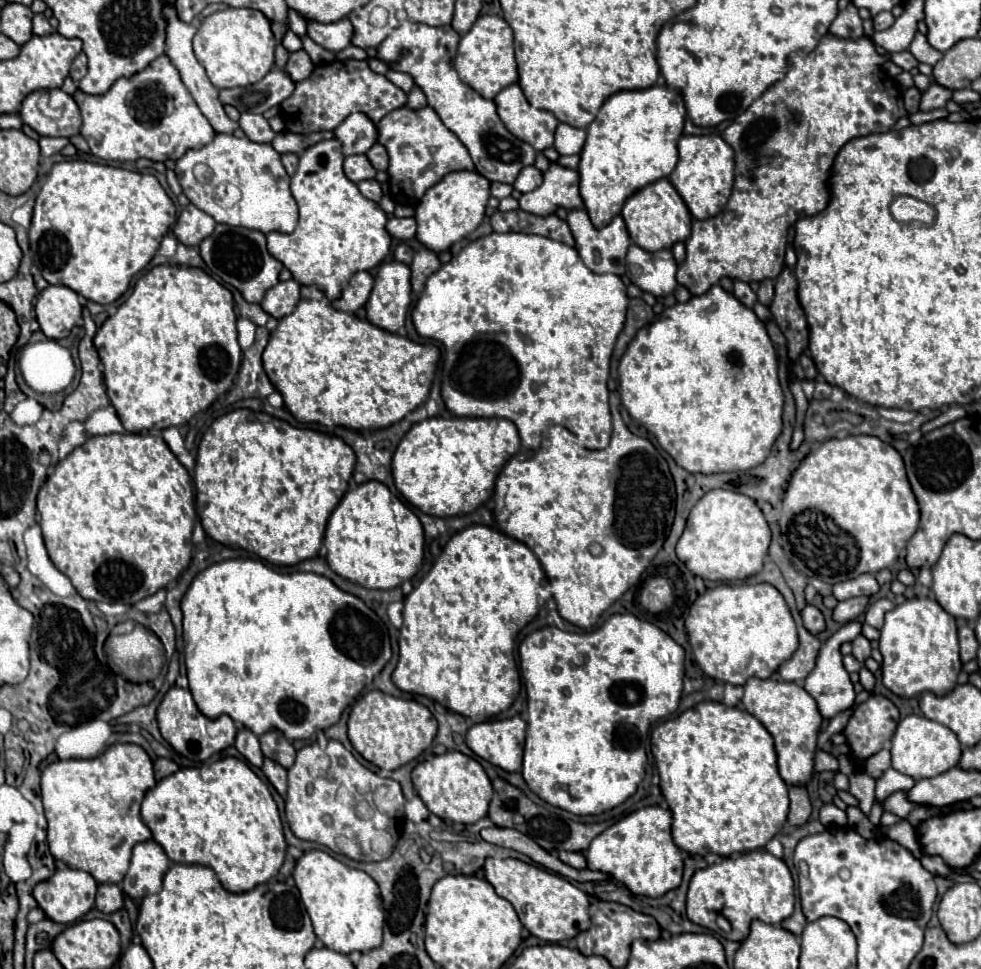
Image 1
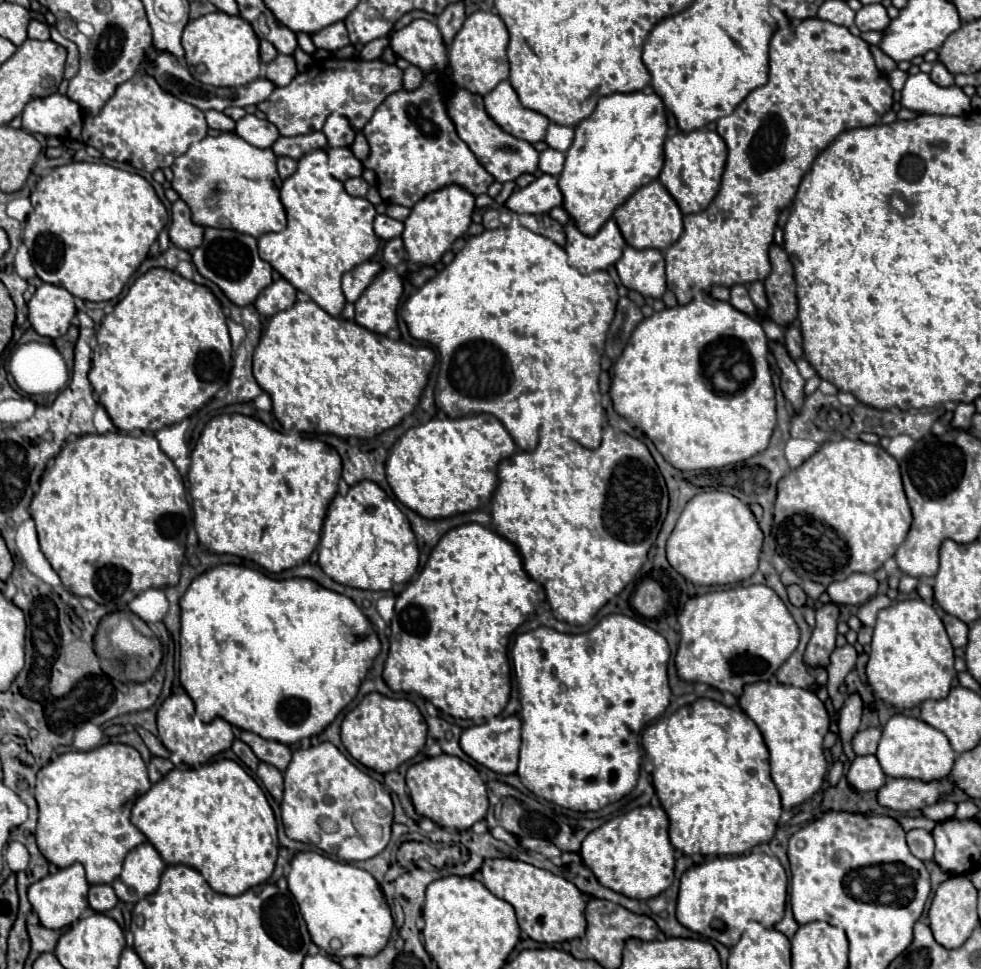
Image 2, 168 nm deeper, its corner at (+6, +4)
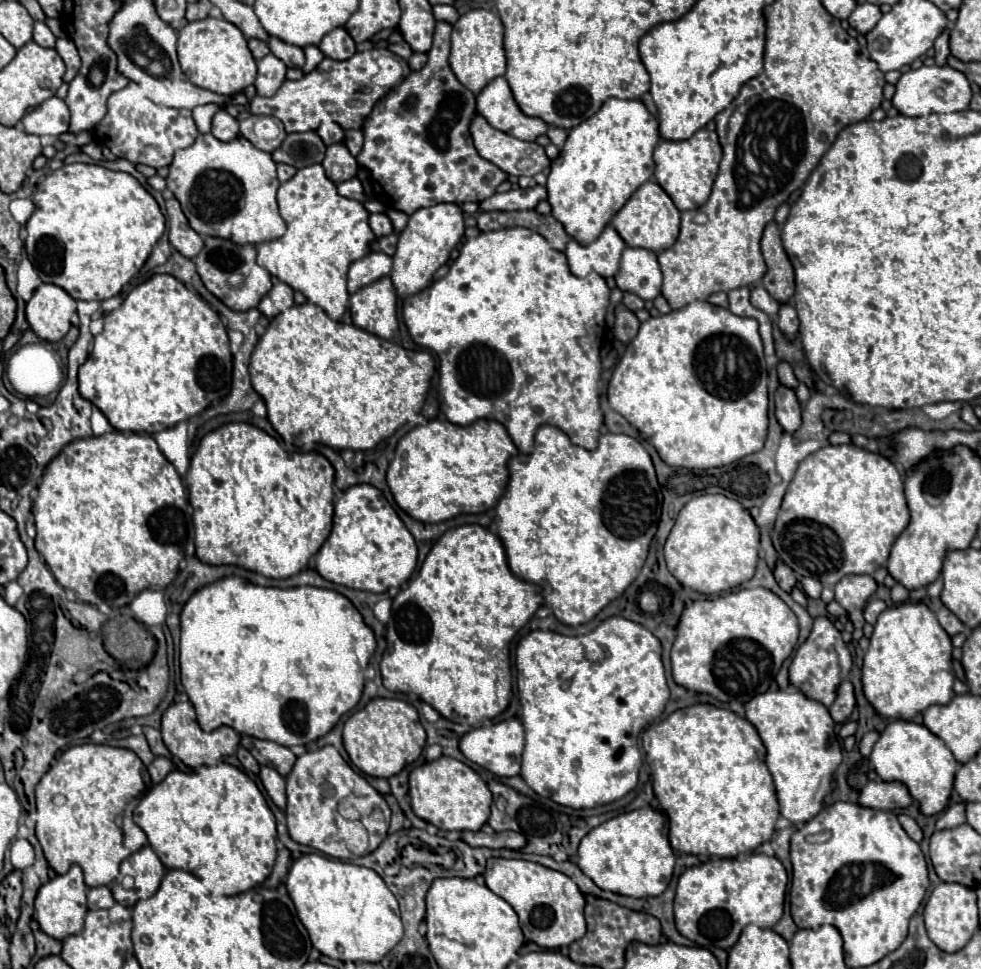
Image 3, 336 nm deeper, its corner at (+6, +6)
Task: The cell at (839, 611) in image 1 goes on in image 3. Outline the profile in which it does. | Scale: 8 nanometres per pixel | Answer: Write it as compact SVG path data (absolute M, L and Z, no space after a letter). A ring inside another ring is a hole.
M815 618L809 638L797 648L791 666L789 666L789 684L791 688L803 692L807 698L831 706L837 698L837 686L847 678L851 670L851 652L843 642L839 630L827 618Z

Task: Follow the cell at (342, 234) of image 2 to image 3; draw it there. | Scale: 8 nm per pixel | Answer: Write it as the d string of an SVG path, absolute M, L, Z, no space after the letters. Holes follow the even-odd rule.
M313 164L307 168L297 170L297 174L283 182L277 190L277 204L279 204L279 214L287 222L287 232L285 236L263 242L257 246L257 264L263 266L271 276L279 278L293 290L301 292L309 302L315 306L323 308L323 312L339 320L347 308L349 302L349 292L347 292L347 268L351 262L363 258L371 250L371 242L375 240L375 234L369 228L369 212L363 208L361 202L349 200L337 194L337 188L329 178L325 176L325 170L321 164Z

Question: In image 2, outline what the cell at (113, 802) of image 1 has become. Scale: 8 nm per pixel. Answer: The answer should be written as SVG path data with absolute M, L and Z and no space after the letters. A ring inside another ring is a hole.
M103 744L89 752L67 752L57 760L49 762L37 772L35 800L39 804L37 822L37 846L41 854L57 868L67 868L75 862L83 864L89 884L111 884L119 874L123 860L129 850L145 842L145 834L129 822L129 812L139 796L139 790L149 790L151 782L147 776L141 754L127 744Z

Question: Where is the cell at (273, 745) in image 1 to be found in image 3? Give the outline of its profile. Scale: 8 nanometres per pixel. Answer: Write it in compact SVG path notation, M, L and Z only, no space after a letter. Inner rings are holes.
M241 736L241 746L247 748L257 758L259 764L275 768L281 776L287 776L297 760L297 756L289 748L285 748L277 742L271 742L271 740Z

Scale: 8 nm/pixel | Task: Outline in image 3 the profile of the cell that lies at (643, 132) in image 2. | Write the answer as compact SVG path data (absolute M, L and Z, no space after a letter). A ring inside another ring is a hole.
M609 98L597 114L569 130L567 142L559 156L551 162L551 172L547 176L547 202L551 206L551 216L557 218L565 232L577 240L581 246L593 242L597 234L611 222L611 218L623 208L629 196L653 176L653 150L659 142L659 122L647 112L641 100L619 100Z

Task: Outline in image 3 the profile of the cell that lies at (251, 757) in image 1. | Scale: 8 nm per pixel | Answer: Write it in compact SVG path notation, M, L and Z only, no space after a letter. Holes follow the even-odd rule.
M239 748L237 758L239 758L239 762L243 764L243 768L245 768L247 772L253 772L253 774L259 772L259 764L257 764L257 760L255 760L255 758L245 750L245 748Z

